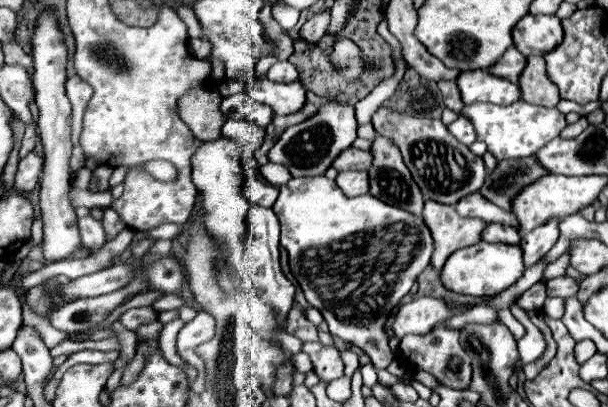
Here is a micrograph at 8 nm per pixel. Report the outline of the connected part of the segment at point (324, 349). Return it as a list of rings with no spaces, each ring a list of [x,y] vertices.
[[[309,341],[303,345],[303,351],[311,357],[315,373],[325,379],[337,379],[343,375],[343,359],[337,345],[323,345],[321,341]]]

